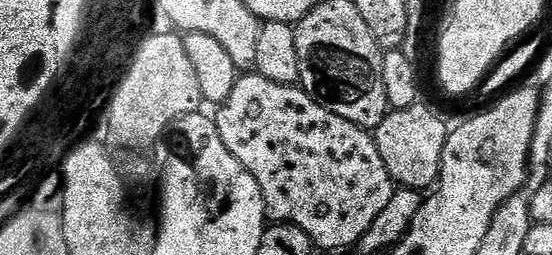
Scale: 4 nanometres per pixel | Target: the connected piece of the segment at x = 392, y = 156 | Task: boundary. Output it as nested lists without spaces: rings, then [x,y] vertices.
[[[424,102],[389,111],[387,118],[374,129],[374,139],[392,181],[399,187],[417,190],[435,185],[440,178],[442,150],[448,141],[449,131],[449,125],[444,125],[443,118],[431,112]]]

